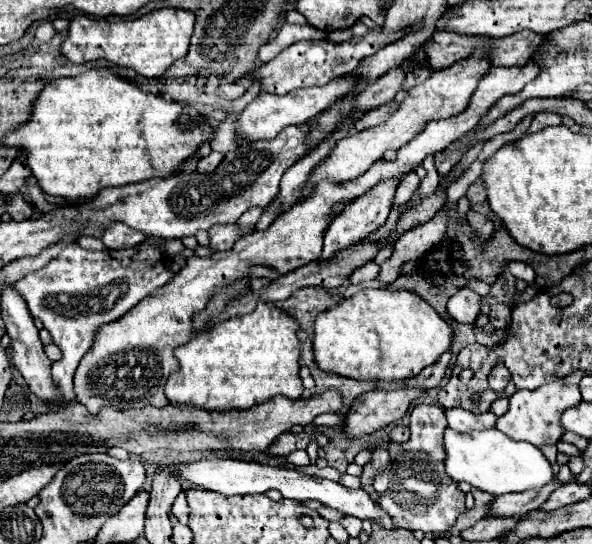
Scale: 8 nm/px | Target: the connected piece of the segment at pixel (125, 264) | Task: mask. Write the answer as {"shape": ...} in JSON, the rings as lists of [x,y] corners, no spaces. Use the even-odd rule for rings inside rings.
{"shape":[[[146,236],[142,244],[126,250],[112,250],[112,254],[108,248],[92,252],[70,244],[44,268],[26,274],[26,278],[16,282],[16,290],[22,294],[26,304],[32,306],[34,318],[40,318],[44,324],[48,322],[48,332],[52,334],[54,344],[62,350],[62,358],[52,364],[52,380],[56,388],[64,392],[64,400],[74,400],[74,372],[92,346],[100,326],[120,320],[140,300],[174,278],[174,272],[166,264],[164,242],[164,238]],[[40,306],[48,306],[48,310]]]}

